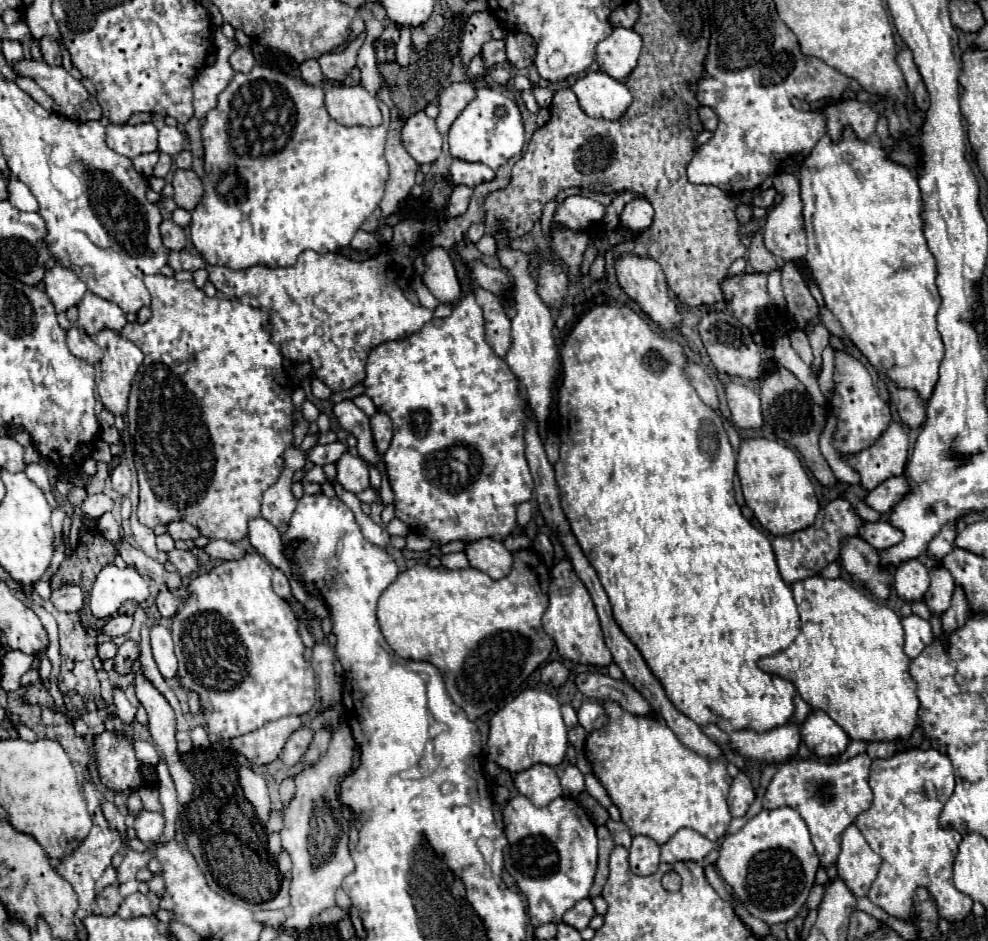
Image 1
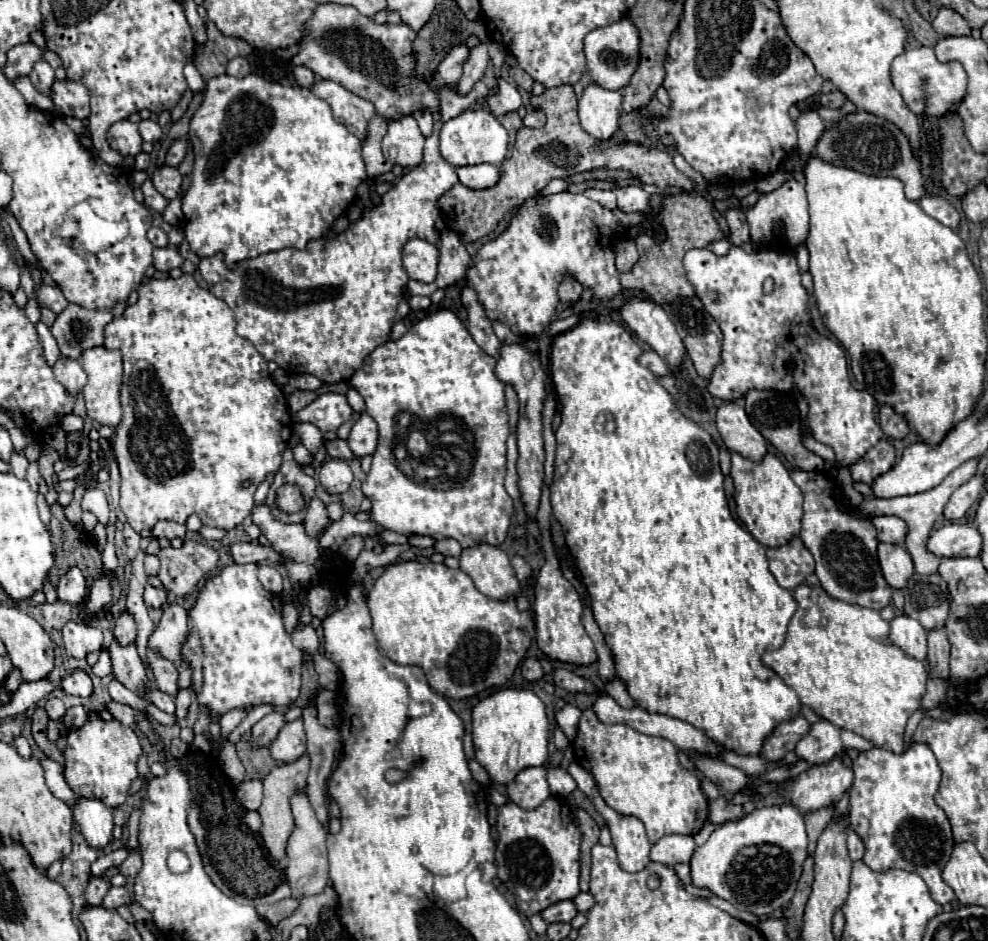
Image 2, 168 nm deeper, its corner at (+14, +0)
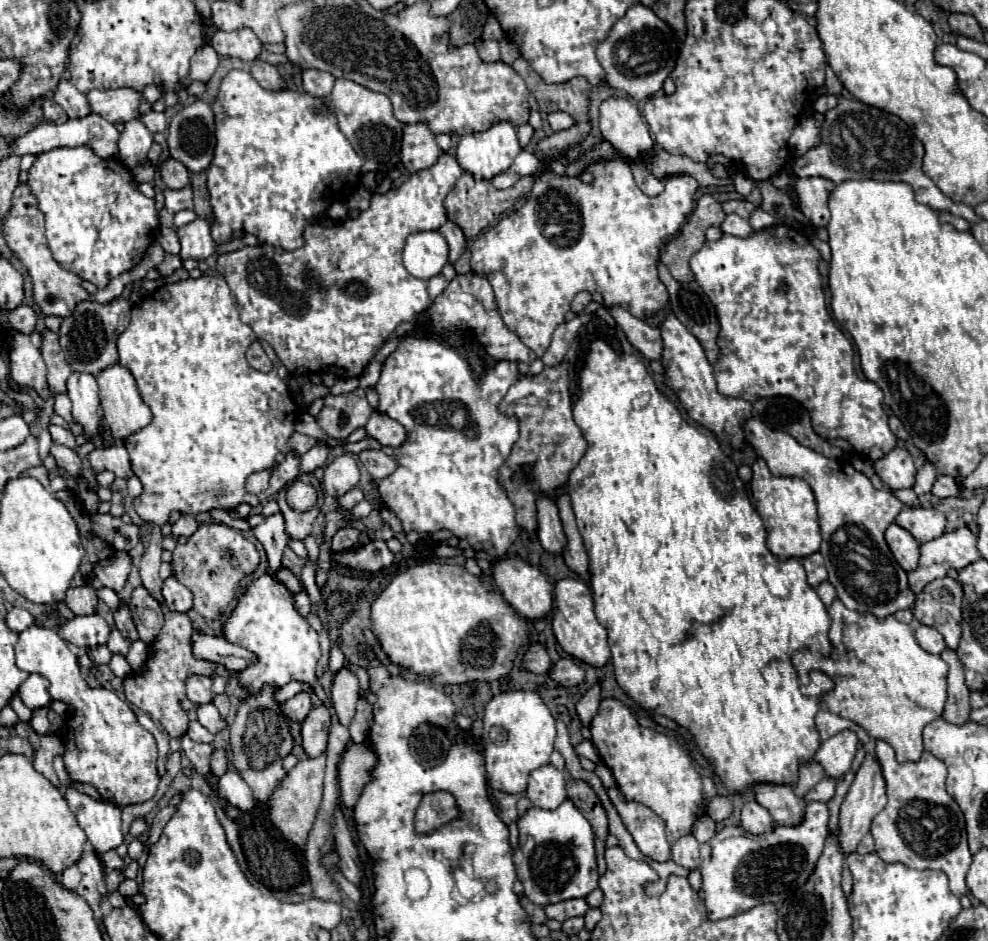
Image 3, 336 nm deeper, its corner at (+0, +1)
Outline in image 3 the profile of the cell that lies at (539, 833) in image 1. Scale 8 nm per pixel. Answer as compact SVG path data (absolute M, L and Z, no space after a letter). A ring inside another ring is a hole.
M568 798L556 810L542 810L542 808L526 810L526 814L518 818L518 830L520 830L520 842L514 852L514 866L518 880L524 886L524 894L528 896L530 902L548 906L570 898L586 898L592 890L598 888L594 832L590 822L578 812L578 808Z

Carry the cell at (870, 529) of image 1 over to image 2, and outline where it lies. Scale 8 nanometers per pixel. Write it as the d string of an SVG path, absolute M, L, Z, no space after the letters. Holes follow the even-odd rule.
M882 515L882 517L874 517L874 525L878 531L878 541L904 545L906 535L908 535L906 521L902 521L900 517L894 517L894 515Z

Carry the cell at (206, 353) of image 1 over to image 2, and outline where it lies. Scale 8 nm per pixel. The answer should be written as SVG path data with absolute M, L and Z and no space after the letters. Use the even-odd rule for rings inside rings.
M182 275L180 279L172 279L172 277L146 279L146 283L138 289L138 293L140 293L138 301L134 305L126 307L122 317L116 317L104 329L104 335L106 335L104 347L120 349L122 363L124 363L124 379L122 379L122 391L120 391L124 417L122 417L122 423L116 427L116 435L114 435L114 453L116 453L116 461L120 467L120 509L124 511L130 527L134 527L134 531L138 531L138 533L144 529L152 529L154 523L160 519L184 523L190 513L198 513L202 517L204 525L222 527L222 529L230 531L236 525L240 525L246 519L246 515L250 515L250 511L254 509L256 487L266 479L266 475L278 473L278 469L282 465L282 451L286 449L286 443L292 437L292 415L288 409L286 395L272 381L272 377L268 373L266 359L256 351L256 347L248 339L240 337L234 331L234 325L236 325L234 311L222 299L214 297L208 289L202 289L194 281L192 275ZM244 479L250 479L252 485L242 487Z

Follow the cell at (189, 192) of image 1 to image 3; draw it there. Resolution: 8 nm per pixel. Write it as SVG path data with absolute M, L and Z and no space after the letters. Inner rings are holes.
M166 160L160 168L160 174L162 174L162 180L168 188L174 188L174 190L180 190L184 186L190 184L190 172L186 170L186 166L178 160Z

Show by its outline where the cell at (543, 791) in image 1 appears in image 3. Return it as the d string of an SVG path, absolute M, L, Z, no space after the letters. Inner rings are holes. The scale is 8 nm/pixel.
M546 764L538 770L534 770L528 778L528 800L532 806L538 806L542 810L554 810L566 800L566 778L564 774L554 768L552 764Z

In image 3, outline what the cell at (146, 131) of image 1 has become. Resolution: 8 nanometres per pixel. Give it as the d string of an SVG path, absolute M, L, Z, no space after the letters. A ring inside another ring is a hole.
M130 120L124 126L124 132L120 134L120 160L124 166L134 168L136 164L144 164L146 162L146 154L152 146L152 132L138 120Z

